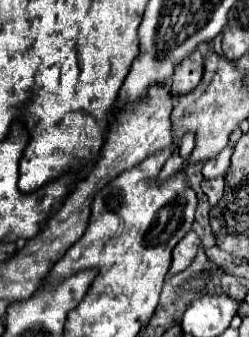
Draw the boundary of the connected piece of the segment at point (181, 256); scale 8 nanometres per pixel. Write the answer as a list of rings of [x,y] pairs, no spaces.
[[[191,230],[173,250],[173,262],[169,268],[169,276],[183,272],[193,262],[197,250],[199,250],[199,236]]]

